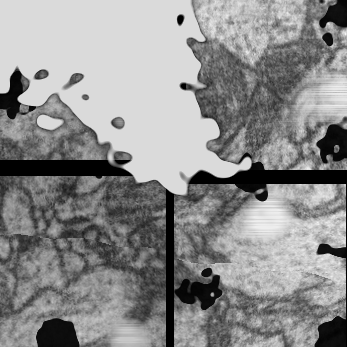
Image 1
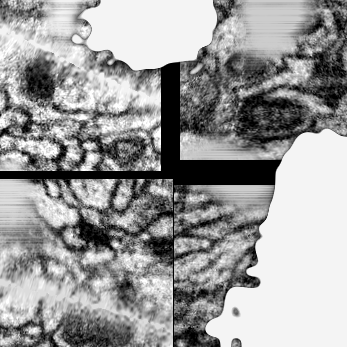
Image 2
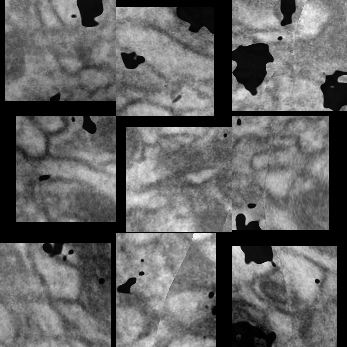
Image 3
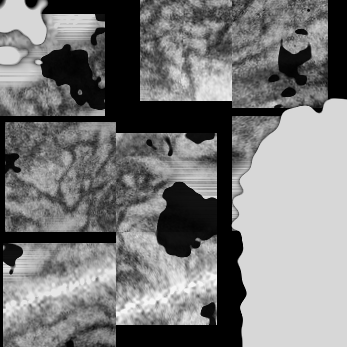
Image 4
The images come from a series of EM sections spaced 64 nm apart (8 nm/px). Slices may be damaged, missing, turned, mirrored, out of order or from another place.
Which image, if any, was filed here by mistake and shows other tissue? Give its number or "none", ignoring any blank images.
1

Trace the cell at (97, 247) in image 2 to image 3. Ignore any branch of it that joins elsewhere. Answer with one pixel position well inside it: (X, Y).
(71, 65)

